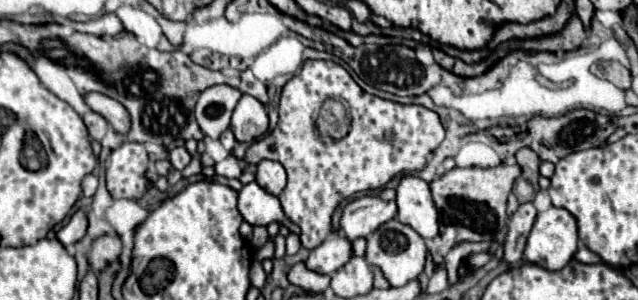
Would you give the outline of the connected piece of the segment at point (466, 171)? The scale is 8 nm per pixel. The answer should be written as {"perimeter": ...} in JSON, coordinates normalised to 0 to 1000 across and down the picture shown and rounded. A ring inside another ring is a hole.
{"perimeter":[[[781,547],[774,560],[708,560],[696,587],[674,607],[680,673],[690,700],[690,780],[671,807],[674,847],[683,880],[696,867],[705,827],[724,800],[755,807],[774,800],[777,780],[793,767],[793,667],[806,600],[815,587],[812,553]]]}

